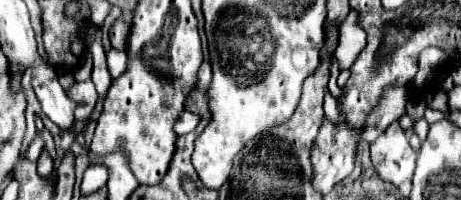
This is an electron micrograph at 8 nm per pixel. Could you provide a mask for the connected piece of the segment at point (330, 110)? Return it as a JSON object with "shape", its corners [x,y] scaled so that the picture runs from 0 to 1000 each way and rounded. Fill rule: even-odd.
{"shape":[[[709,445],[709,465],[705,465],[705,575],[722,605],[722,615],[731,615],[731,605],[740,605],[740,565],[735,565],[735,545],[731,545],[731,525],[727,525],[727,485],[722,485],[722,465]]]}

